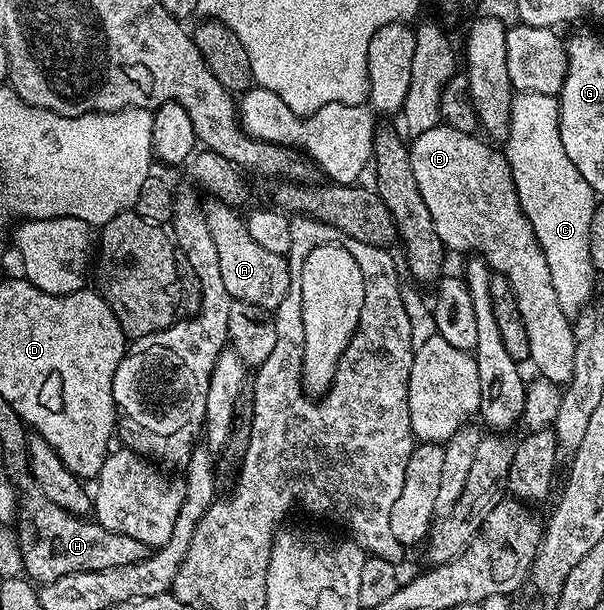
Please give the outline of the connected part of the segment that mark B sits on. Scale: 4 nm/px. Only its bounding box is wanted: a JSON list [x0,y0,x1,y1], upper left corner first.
[408,122,578,386]

